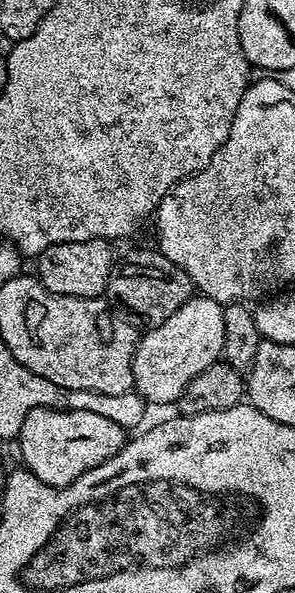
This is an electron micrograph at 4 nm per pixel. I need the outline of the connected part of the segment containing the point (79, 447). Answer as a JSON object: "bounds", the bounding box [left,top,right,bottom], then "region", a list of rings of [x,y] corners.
{"bounds":[18,409,126,487],"region":[[[35,409],[20,425],[18,444],[23,468],[42,479],[42,483],[59,487],[110,459],[123,447],[125,440],[126,431],[118,423],[94,415],[94,411]]]}

